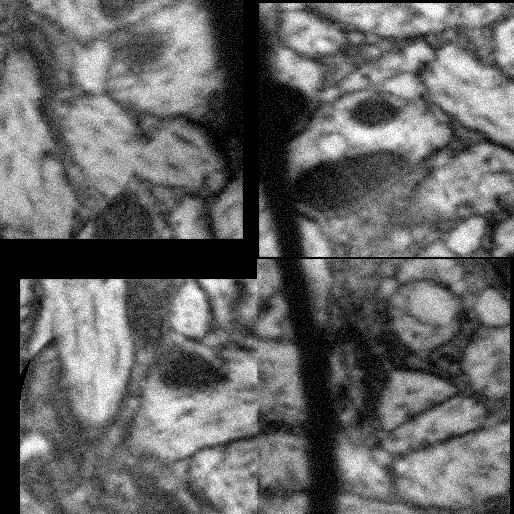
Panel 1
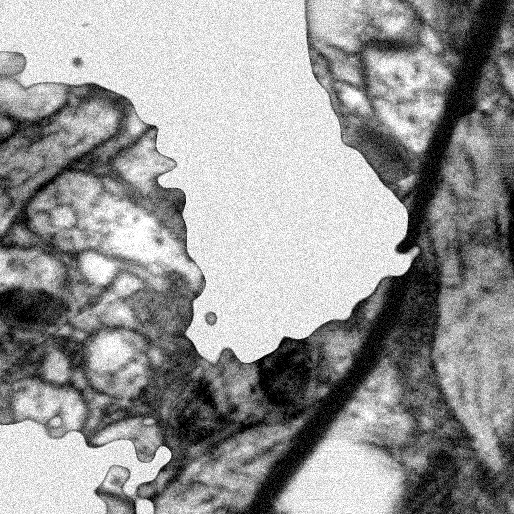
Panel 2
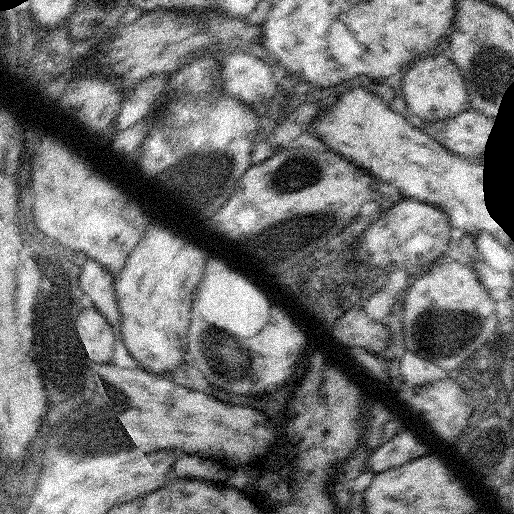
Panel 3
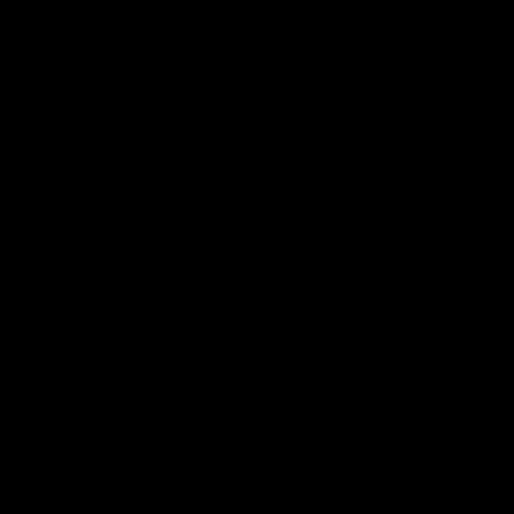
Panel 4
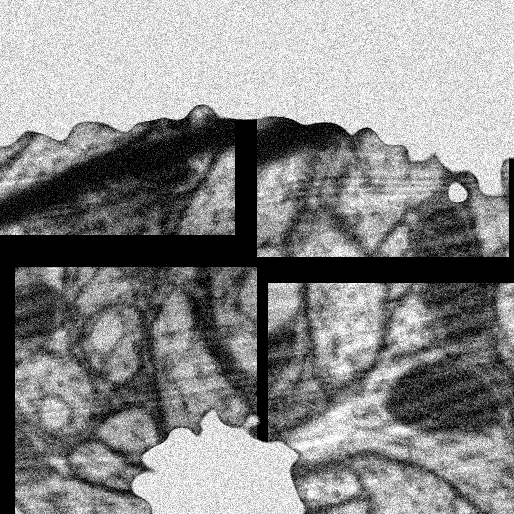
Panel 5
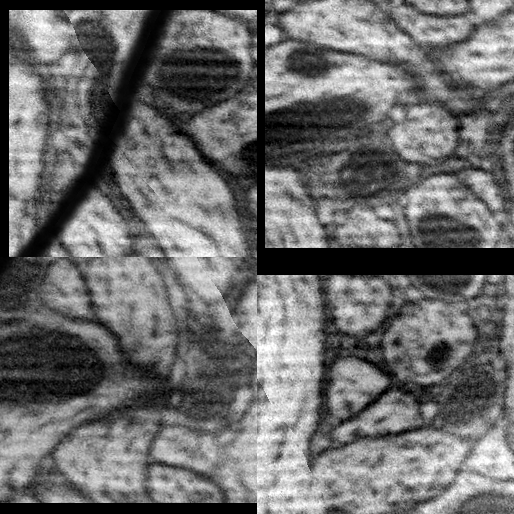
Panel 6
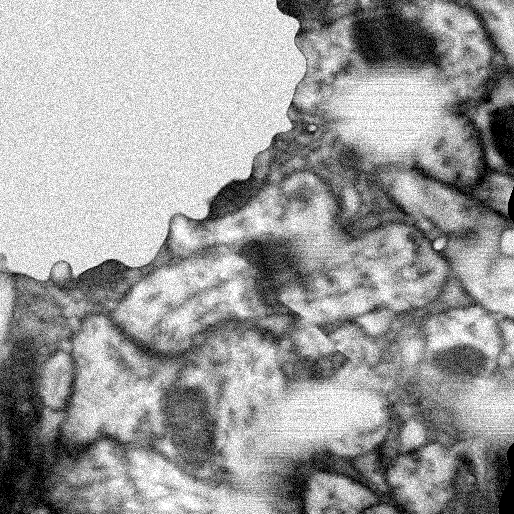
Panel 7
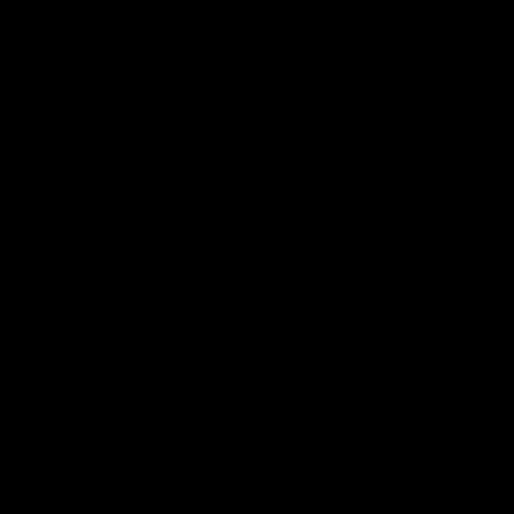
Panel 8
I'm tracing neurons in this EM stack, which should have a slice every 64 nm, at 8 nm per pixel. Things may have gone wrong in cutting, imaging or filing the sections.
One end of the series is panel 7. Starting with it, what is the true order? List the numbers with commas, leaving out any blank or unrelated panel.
7, 2, 1, 3, 5, 6

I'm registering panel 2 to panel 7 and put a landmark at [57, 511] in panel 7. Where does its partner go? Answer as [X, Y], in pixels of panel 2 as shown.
[369, 439]

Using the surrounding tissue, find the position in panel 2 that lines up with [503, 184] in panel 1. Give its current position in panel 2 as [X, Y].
[52, 217]

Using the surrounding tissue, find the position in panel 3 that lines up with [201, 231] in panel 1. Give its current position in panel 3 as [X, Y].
[113, 300]

